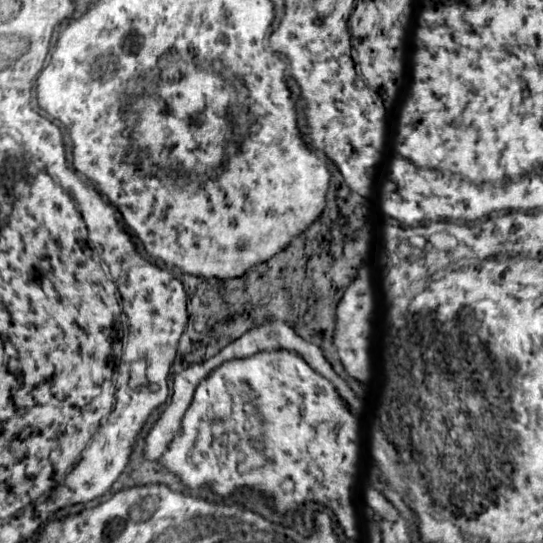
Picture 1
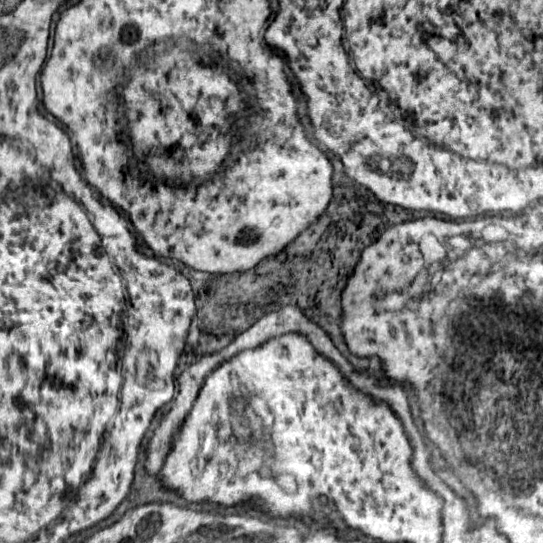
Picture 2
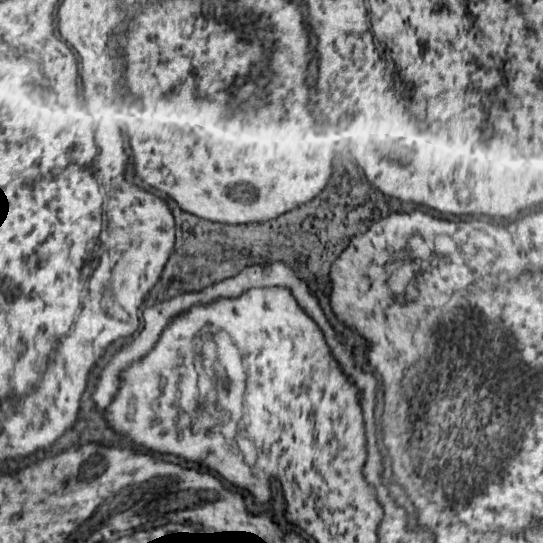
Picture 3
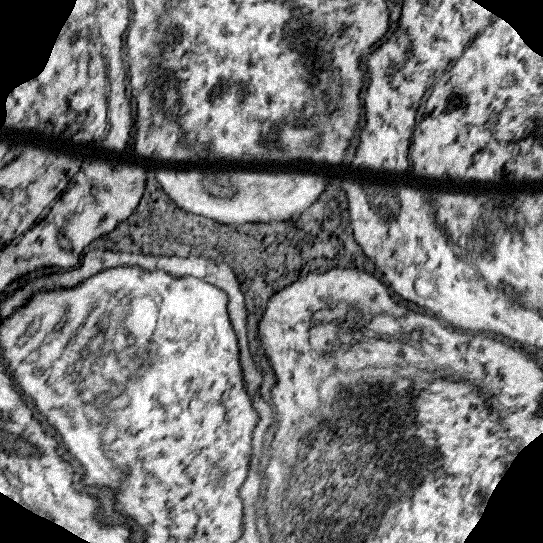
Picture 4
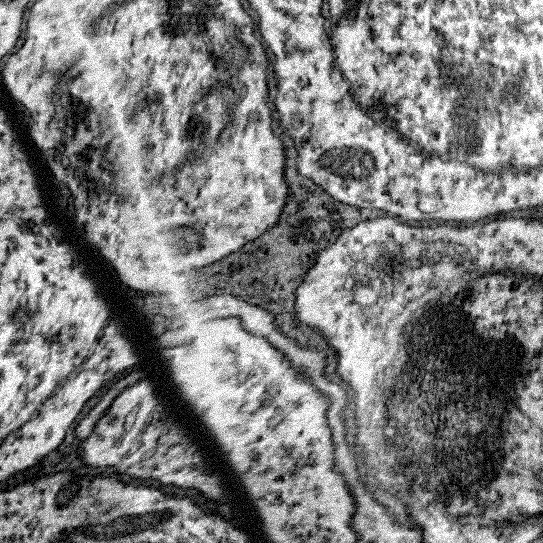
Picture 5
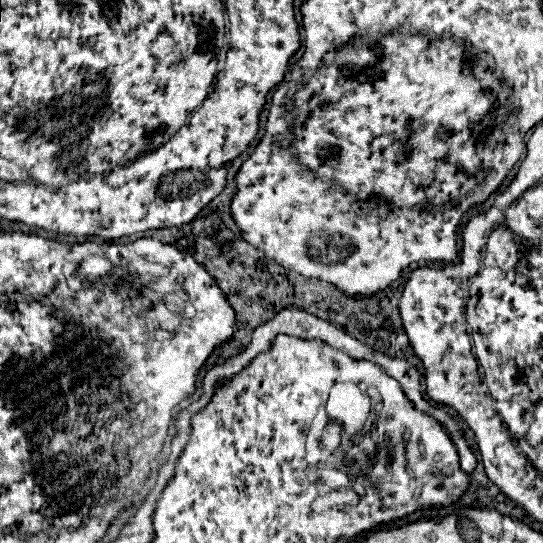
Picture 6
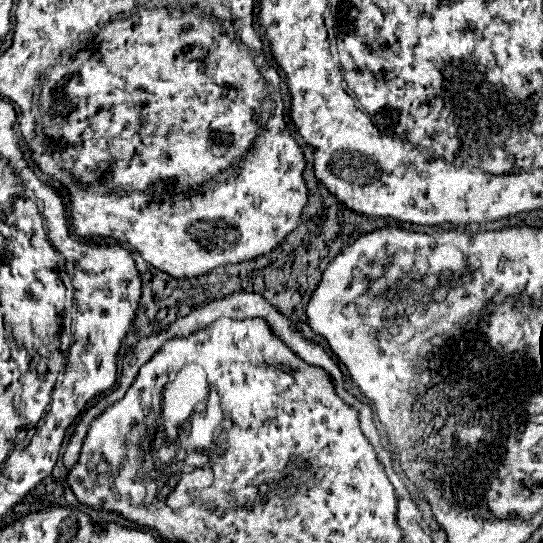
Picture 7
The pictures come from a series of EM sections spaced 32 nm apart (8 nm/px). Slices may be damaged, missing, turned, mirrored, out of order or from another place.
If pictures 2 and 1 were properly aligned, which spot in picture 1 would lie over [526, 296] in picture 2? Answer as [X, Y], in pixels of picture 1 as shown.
[465, 312]

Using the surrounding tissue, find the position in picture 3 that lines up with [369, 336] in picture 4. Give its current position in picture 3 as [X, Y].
[442, 263]

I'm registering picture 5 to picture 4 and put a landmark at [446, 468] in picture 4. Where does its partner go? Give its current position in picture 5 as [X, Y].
[524, 355]

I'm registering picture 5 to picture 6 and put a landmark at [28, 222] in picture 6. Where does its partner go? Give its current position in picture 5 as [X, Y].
[507, 208]

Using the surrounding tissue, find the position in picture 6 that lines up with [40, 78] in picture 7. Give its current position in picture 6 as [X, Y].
[517, 95]

